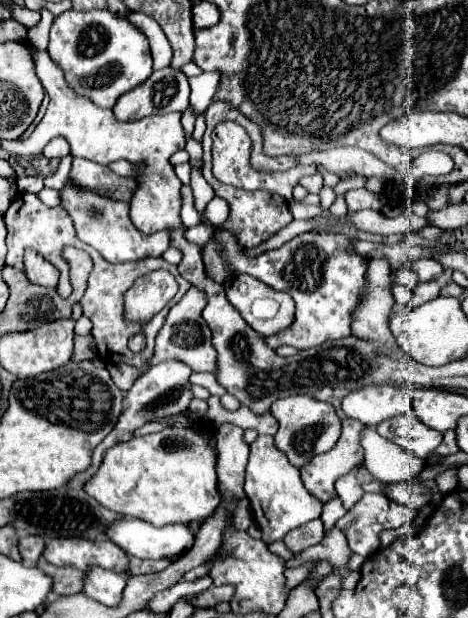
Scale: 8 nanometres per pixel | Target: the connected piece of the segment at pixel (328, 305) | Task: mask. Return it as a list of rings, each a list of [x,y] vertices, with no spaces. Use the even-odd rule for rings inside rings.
[[[220,229],[202,249],[202,261],[206,275],[216,283],[224,283],[228,271],[234,271],[256,277],[268,287],[292,295],[296,303],[292,325],[276,335],[264,337],[266,345],[272,349],[280,345],[310,349],[328,339],[348,337],[352,311],[358,305],[360,291],[364,287],[364,273],[368,267],[362,257],[348,253],[348,237],[338,233],[304,233],[274,251],[248,257],[246,249],[236,241],[234,233]],[[218,245],[222,245],[222,249]]]

